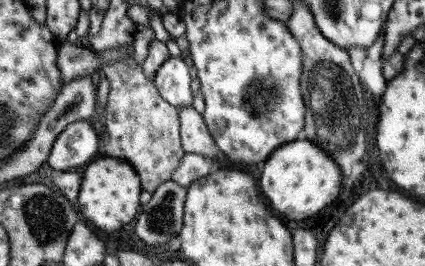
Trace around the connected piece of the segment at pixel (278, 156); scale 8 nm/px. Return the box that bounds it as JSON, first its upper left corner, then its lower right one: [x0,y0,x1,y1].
[259,140,341,221]

